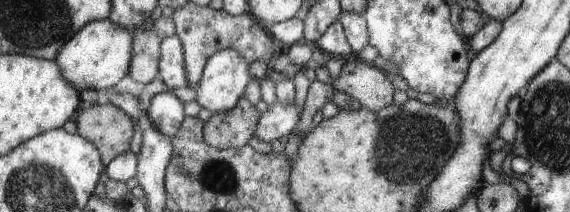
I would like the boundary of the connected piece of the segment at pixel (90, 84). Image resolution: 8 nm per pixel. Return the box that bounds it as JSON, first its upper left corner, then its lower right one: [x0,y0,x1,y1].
[53,18,133,93]

